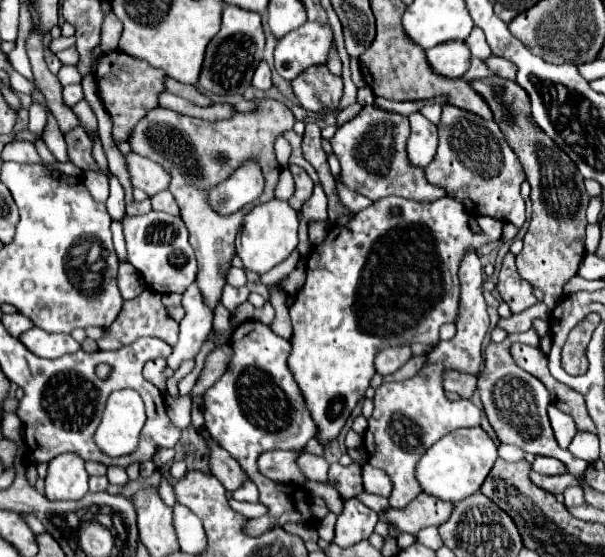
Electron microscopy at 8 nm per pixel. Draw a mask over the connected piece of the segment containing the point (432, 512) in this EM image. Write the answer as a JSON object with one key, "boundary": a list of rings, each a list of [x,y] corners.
{"boundary":[[[420,493],[404,509],[390,507],[380,517],[388,525],[392,525],[396,531],[416,535],[424,527],[442,525],[442,521],[446,521],[446,517],[450,517],[452,509],[454,509],[454,505],[450,505],[448,501],[438,501],[436,497]]]}

